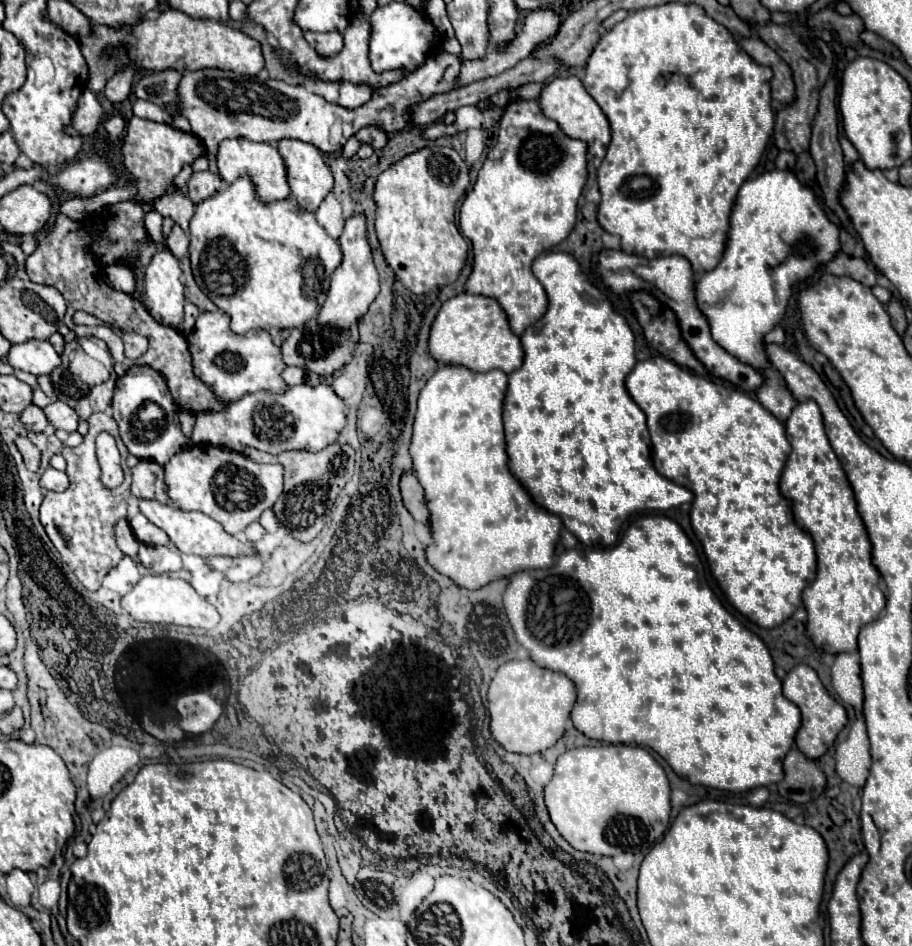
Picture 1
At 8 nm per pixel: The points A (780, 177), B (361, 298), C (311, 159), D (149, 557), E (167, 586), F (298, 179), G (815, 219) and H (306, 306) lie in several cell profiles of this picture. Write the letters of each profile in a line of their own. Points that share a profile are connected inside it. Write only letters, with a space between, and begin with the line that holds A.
A G
B
C F
D
E
H

